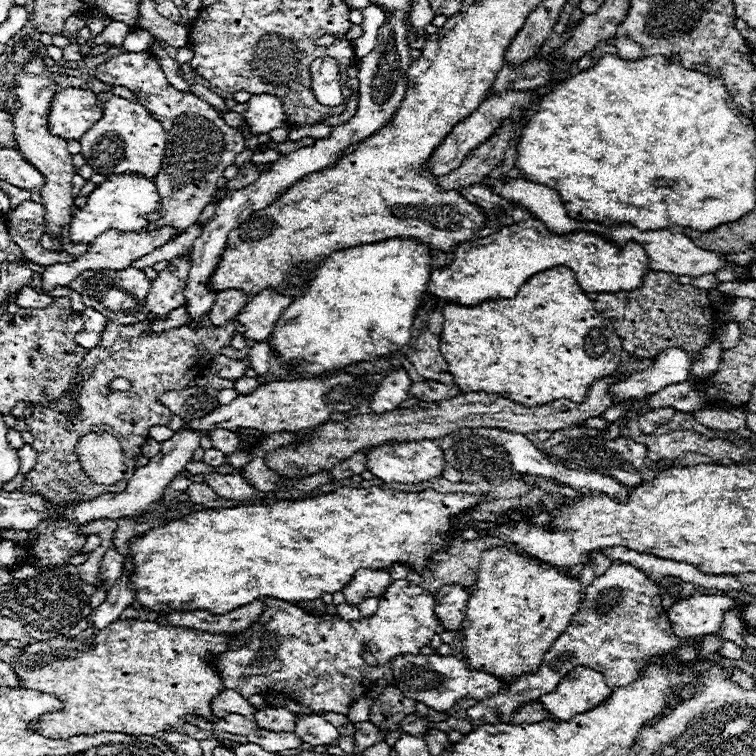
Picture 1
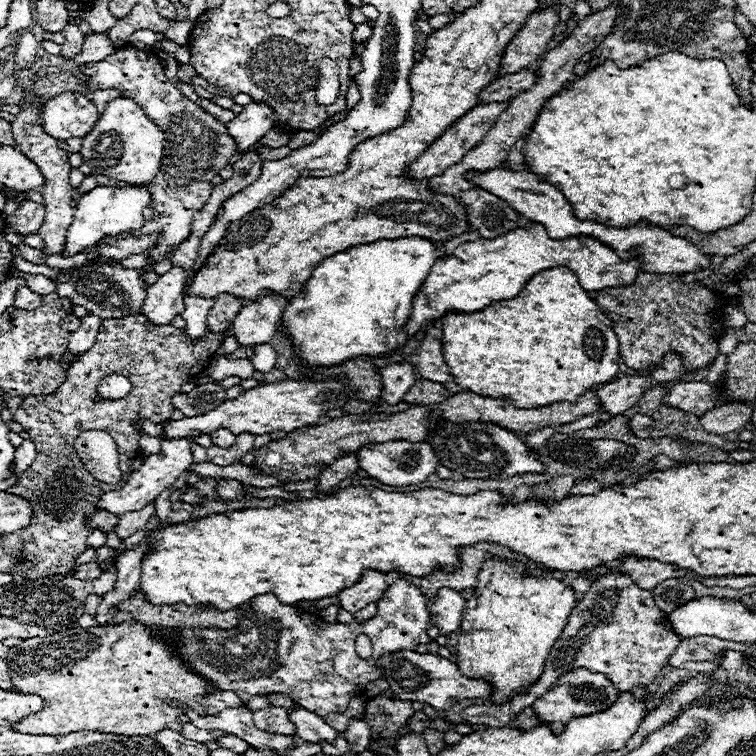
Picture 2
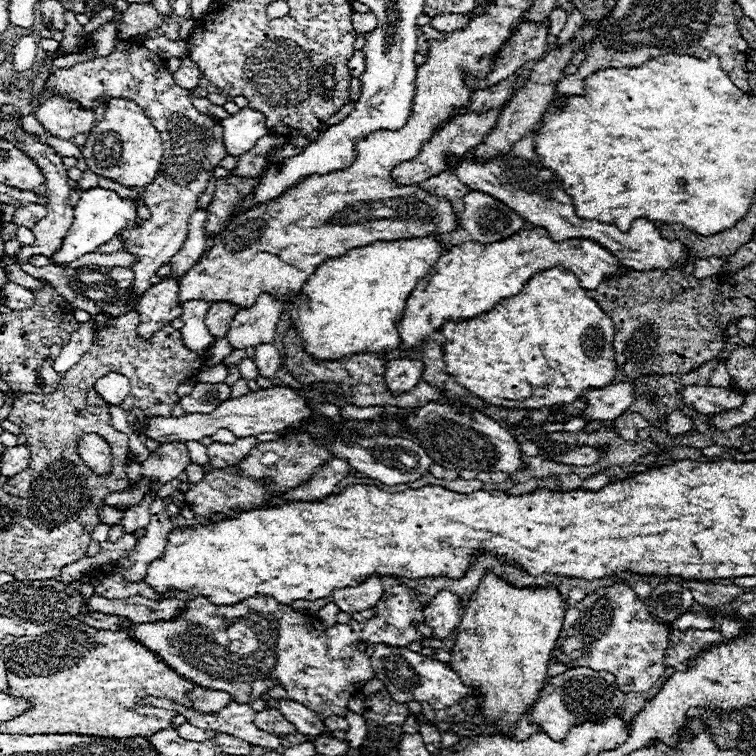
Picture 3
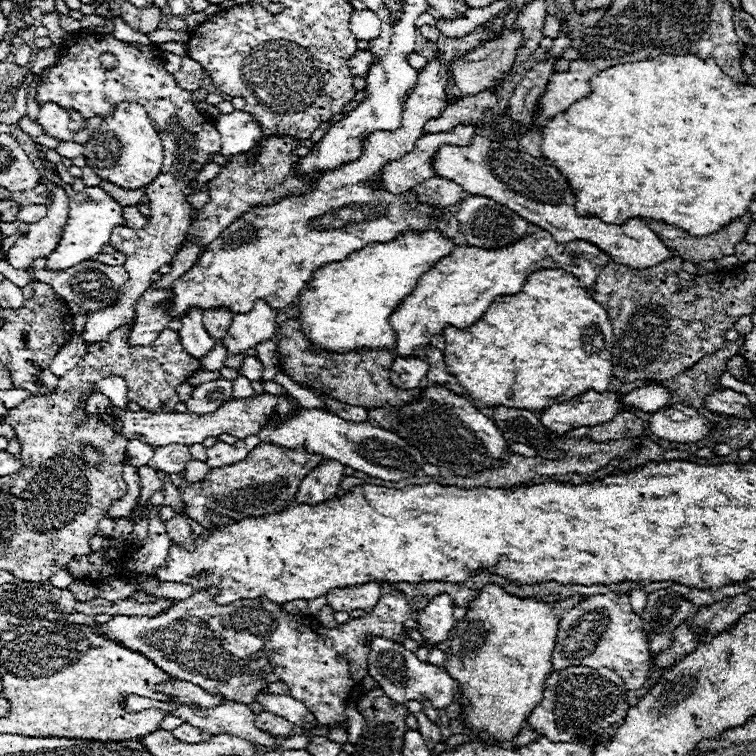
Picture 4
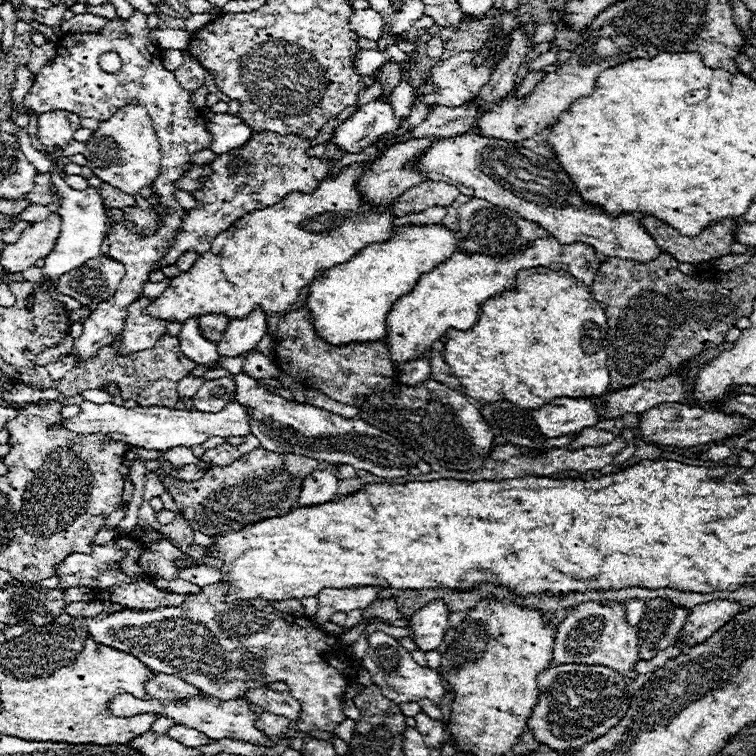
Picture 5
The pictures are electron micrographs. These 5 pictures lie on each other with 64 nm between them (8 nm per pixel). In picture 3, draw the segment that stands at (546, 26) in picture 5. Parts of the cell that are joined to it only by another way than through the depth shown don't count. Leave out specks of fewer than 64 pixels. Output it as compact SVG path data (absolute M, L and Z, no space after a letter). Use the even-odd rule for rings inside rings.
M554 8L552 14L550 14L550 22L552 22L550 24L550 34L558 36L560 30L564 28L564 24L566 24L566 18L568 18L568 12L564 8Z

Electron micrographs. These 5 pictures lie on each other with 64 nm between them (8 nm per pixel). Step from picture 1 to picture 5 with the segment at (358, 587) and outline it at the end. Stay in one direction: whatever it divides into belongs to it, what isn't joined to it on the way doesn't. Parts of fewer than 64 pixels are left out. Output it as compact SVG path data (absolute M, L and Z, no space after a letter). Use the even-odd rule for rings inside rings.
M376 586L344 588L344 590L324 590L324 592L318 594L320 608L312 616L312 620L318 626L322 626L326 620L330 620L332 614L368 608L376 598L378 598L378 588Z

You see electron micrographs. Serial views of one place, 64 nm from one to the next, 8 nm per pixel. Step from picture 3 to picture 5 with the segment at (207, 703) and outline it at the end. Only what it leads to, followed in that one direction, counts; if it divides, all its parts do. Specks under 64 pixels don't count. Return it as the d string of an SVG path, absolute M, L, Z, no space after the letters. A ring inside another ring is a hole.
M156 674L156 678L146 684L146 692L152 698L194 698L202 694L196 686L170 674Z

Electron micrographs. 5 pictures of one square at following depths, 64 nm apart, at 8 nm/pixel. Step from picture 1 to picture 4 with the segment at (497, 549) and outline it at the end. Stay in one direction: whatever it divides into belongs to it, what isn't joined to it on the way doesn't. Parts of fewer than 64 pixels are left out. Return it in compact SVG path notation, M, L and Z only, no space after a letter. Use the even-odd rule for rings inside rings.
M486 584L478 598L470 602L466 616L456 624L456 628L450 632L450 638L442 642L438 648L446 652L444 670L452 674L454 680L460 682L462 696L470 700L470 706L462 714L462 720L468 728L482 732L478 734L484 742L510 742L524 726L528 714L534 710L536 702L542 698L544 680L552 672L550 658L558 634L558 622L560 614L556 614L554 604L536 600L536 598L518 598L508 594L498 584Z

